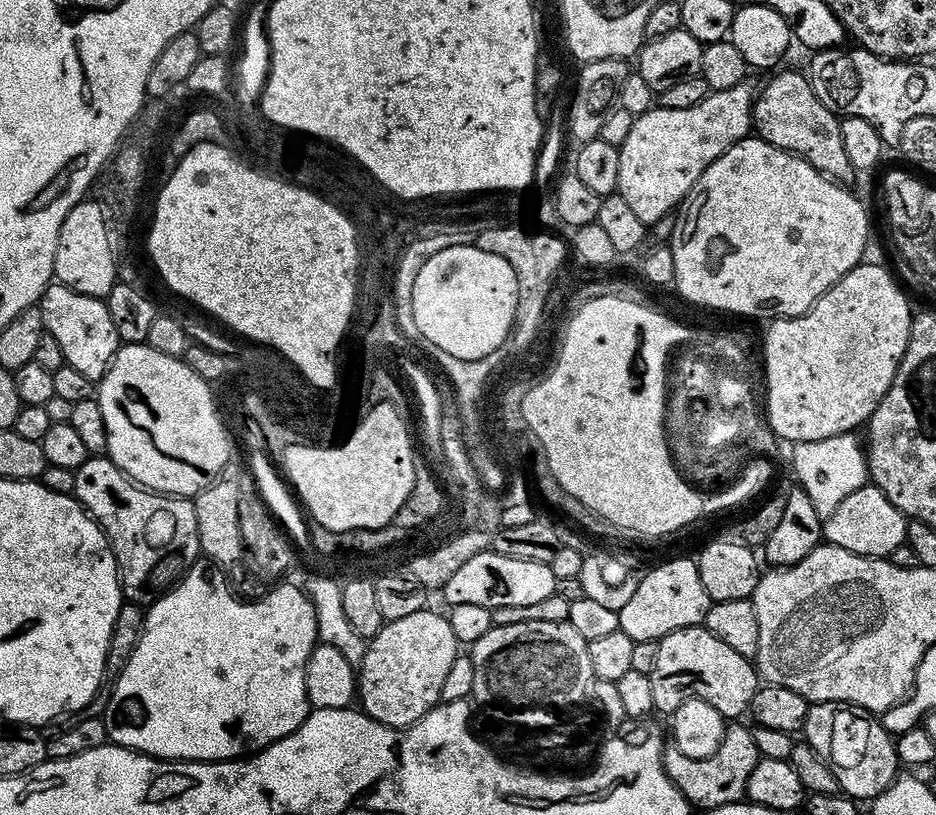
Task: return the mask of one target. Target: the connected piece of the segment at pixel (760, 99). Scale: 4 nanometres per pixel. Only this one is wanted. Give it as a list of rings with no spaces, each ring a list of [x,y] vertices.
[[[803,71],[780,72],[765,82],[764,89],[759,89],[752,102],[752,126],[759,139],[784,152],[801,156],[810,166],[837,182],[848,182],[844,180],[854,176],[850,158],[846,158],[846,146],[842,146],[842,130],[837,113],[830,111],[818,94],[814,94]]]

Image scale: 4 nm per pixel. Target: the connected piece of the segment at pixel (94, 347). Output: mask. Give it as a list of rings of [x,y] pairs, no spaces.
[[[53,282],[40,297],[38,307],[44,319],[45,333],[62,346],[64,363],[74,366],[74,370],[81,371],[94,382],[101,380],[108,373],[117,350],[122,347],[107,303],[101,297],[87,296],[67,288],[65,284]]]

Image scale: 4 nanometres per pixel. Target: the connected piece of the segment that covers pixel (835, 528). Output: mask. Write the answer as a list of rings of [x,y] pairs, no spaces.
[[[865,486],[854,490],[850,498],[842,498],[838,502],[838,510],[834,510],[822,520],[822,536],[827,543],[842,546],[842,550],[850,550],[859,556],[873,558],[891,557],[892,551],[898,545],[905,543],[908,535],[908,520],[874,486]]]

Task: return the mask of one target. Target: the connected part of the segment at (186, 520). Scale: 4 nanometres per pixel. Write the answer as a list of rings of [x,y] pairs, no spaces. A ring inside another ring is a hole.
[[[104,454],[89,455],[82,466],[74,469],[74,495],[108,537],[108,545],[116,559],[116,571],[120,573],[120,591],[127,603],[151,606],[173,585],[183,580],[184,573],[197,563],[200,547],[198,518],[191,499],[161,494],[137,484]]]

